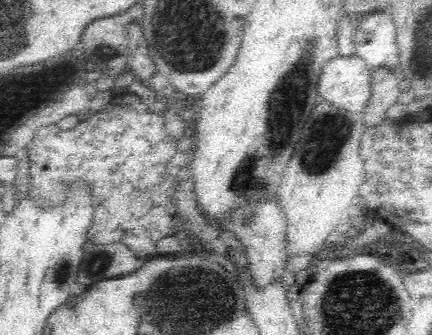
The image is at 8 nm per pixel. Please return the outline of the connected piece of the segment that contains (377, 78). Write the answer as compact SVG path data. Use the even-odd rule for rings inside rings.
M384 66L375 68L374 72L371 72L372 96L363 113L367 127L382 125L382 114L392 104L398 102L398 96L401 94L398 81L401 76L394 70L396 69ZM396 74L398 74L398 78L396 78Z

